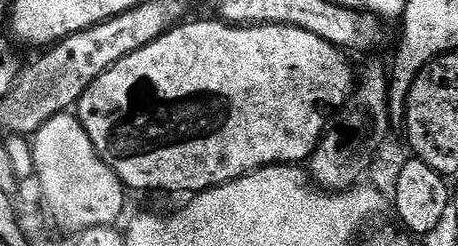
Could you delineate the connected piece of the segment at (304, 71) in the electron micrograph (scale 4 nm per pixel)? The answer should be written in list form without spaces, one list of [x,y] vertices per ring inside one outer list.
[[[203,19],[200,23],[187,21],[182,25],[172,27],[157,41],[129,53],[129,57],[114,63],[109,70],[101,73],[101,77],[94,79],[80,97],[77,104],[77,118],[89,133],[97,153],[109,165],[109,169],[113,169],[115,176],[123,182],[124,188],[131,190],[132,187],[135,191],[163,190],[198,193],[239,179],[258,167],[302,164],[302,159],[303,162],[310,160],[315,146],[322,139],[323,132],[329,123],[328,116],[315,115],[315,111],[321,110],[322,107],[338,109],[352,98],[357,75],[351,72],[351,63],[346,59],[348,56],[329,41],[317,37],[317,33],[308,33],[306,29],[297,29],[293,25],[266,23],[256,27],[244,27],[212,19]]]

